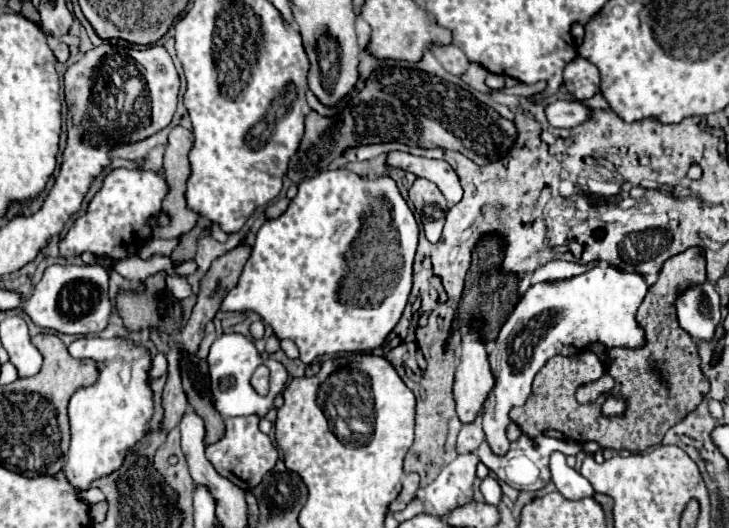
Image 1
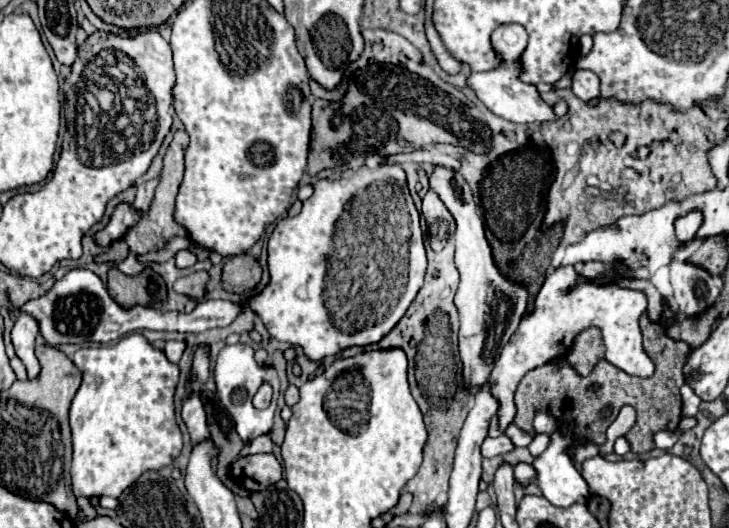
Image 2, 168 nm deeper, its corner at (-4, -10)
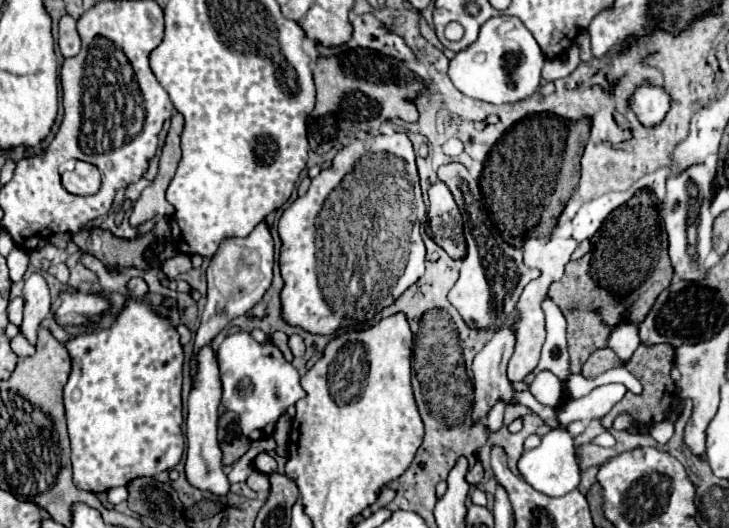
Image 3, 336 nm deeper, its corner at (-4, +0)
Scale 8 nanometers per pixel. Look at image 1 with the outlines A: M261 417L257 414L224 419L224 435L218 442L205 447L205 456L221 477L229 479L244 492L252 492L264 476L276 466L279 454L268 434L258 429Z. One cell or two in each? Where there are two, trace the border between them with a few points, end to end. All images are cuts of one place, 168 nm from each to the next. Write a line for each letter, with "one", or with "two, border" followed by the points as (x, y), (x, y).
A: one

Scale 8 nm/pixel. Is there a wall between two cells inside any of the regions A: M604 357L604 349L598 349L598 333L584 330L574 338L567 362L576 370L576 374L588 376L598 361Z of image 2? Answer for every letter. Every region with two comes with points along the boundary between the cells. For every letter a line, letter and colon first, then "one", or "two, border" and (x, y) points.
A: one

